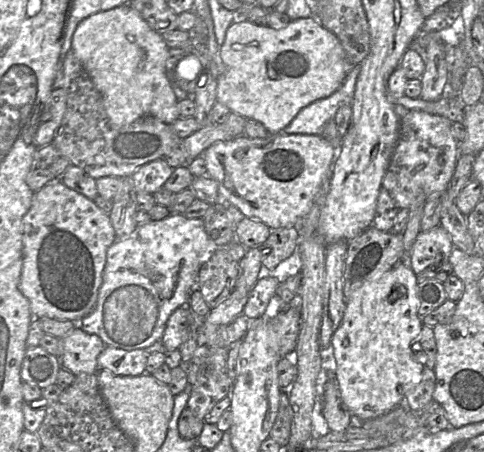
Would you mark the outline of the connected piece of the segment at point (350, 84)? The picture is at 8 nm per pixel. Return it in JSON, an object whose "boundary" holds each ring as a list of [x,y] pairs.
{"boundary":[[[360,64],[352,65],[337,91],[302,108],[280,133],[321,135],[326,123],[335,118],[339,107],[352,104],[359,73]]]}

